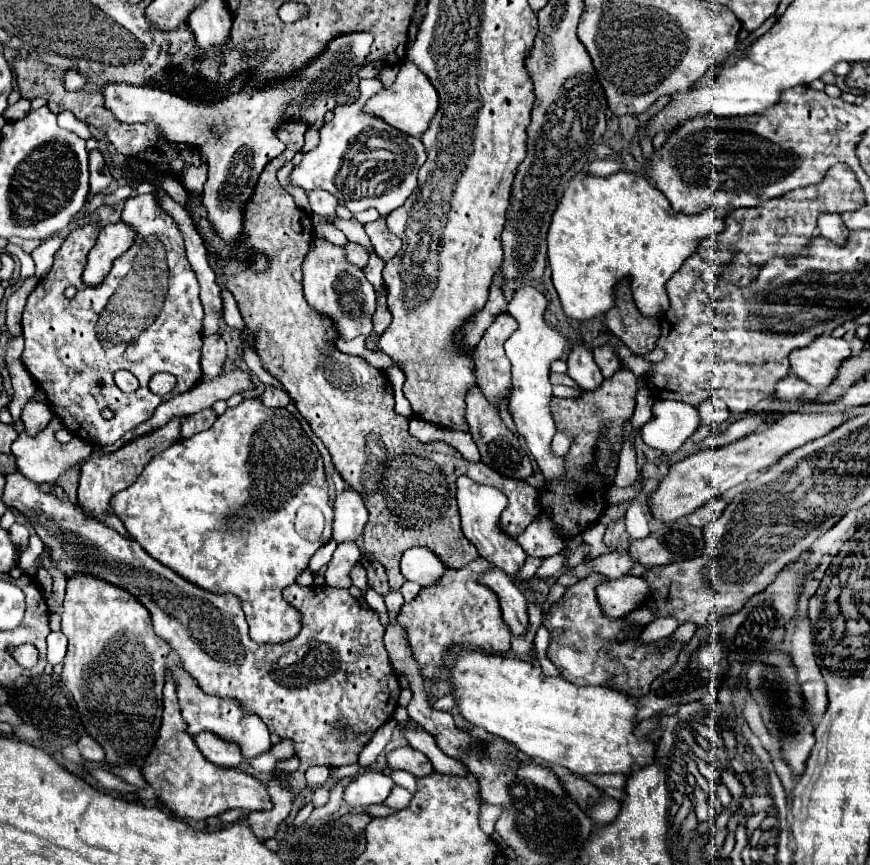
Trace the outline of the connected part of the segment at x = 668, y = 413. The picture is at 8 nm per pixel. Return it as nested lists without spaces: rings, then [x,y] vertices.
[[[656,401],[652,419],[642,427],[642,441],[662,453],[678,451],[698,429],[698,411],[680,401]]]

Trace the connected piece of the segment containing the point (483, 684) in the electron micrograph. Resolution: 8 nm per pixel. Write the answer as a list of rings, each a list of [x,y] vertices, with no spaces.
[[[462,651],[454,659],[450,671],[450,693],[456,701],[460,715],[474,727],[500,737],[514,745],[530,759],[538,759],[550,765],[562,765],[576,775],[588,773],[632,773],[636,767],[644,767],[654,757],[654,743],[634,737],[636,705],[622,693],[606,687],[582,687],[568,683],[564,677],[548,677],[538,663],[524,661],[510,655],[494,655],[480,651]]]

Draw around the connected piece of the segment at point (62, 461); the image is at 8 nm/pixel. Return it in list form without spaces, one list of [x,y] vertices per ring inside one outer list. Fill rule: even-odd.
[[[53,414],[50,423],[38,435],[38,437],[30,437],[24,433],[20,433],[20,437],[12,443],[12,455],[16,457],[16,465],[20,469],[22,475],[26,475],[28,479],[36,481],[36,483],[50,483],[52,489],[51,493],[54,495],[63,495],[64,491],[61,486],[56,483],[56,479],[70,467],[86,461],[90,457],[90,451],[94,451],[94,447],[78,437],[72,437],[70,443],[58,443],[56,441],[55,433],[62,429],[64,426],[56,415]]]

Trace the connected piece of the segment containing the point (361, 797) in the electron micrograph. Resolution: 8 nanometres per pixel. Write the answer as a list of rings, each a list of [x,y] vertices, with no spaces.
[[[366,771],[348,783],[348,787],[344,789],[344,801],[354,807],[356,805],[368,807],[374,803],[384,803],[392,787],[394,787],[394,781],[388,775]]]

